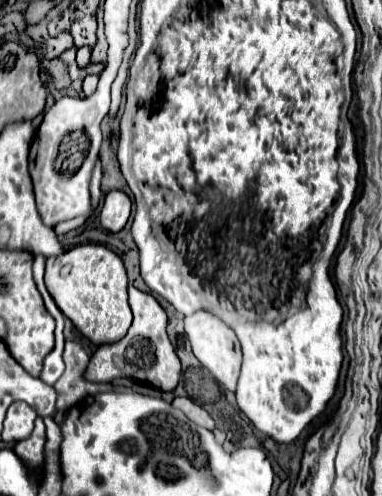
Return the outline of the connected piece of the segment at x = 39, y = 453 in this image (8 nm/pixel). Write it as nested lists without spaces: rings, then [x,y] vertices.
[[[38,417],[32,435],[28,439],[16,443],[16,447],[14,447],[16,455],[22,457],[22,461],[28,463],[28,467],[32,467],[36,479],[40,479],[42,465],[44,465],[44,441],[46,441],[44,421],[42,421],[42,417]]]

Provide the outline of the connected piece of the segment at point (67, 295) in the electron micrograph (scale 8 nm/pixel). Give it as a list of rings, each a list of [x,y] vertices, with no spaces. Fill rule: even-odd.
[[[86,243],[72,247],[60,257],[46,261],[46,287],[60,311],[78,327],[78,331],[96,345],[120,341],[132,325],[128,305],[128,277],[122,259],[104,245]],[[66,265],[70,271],[66,273]]]

